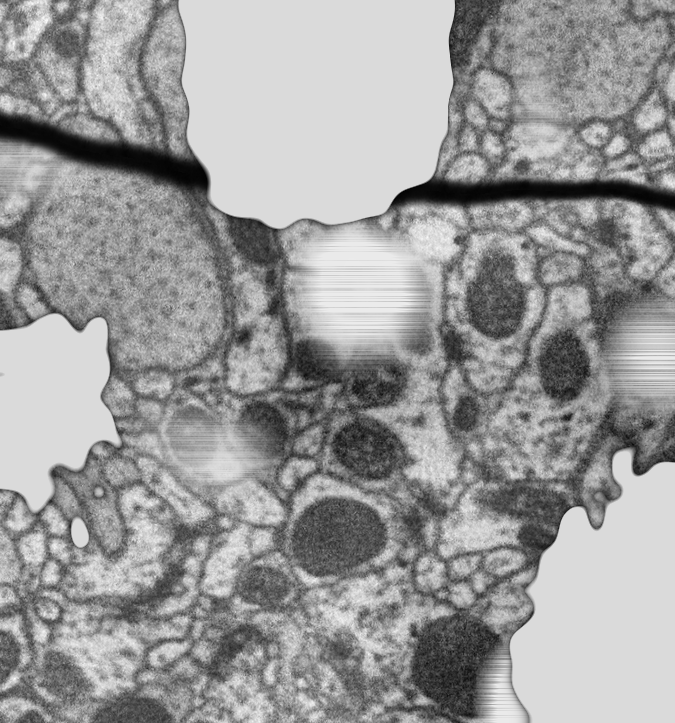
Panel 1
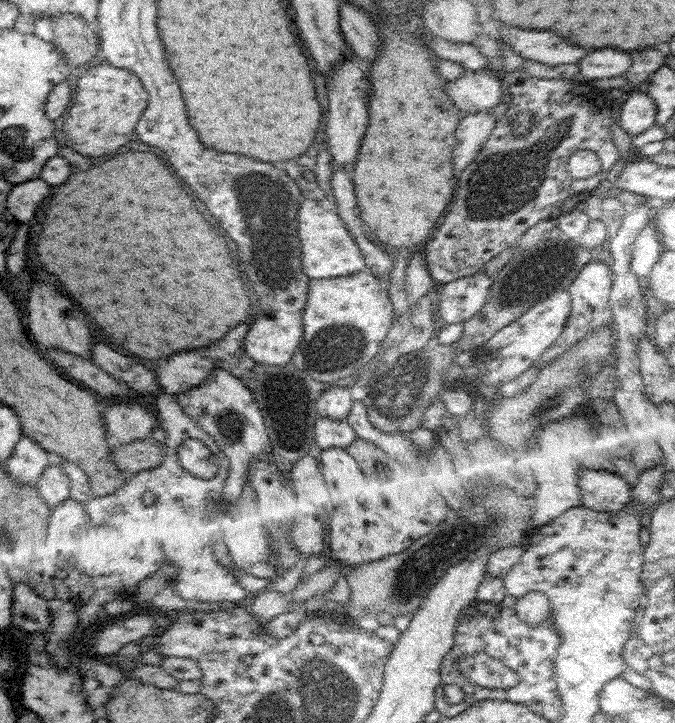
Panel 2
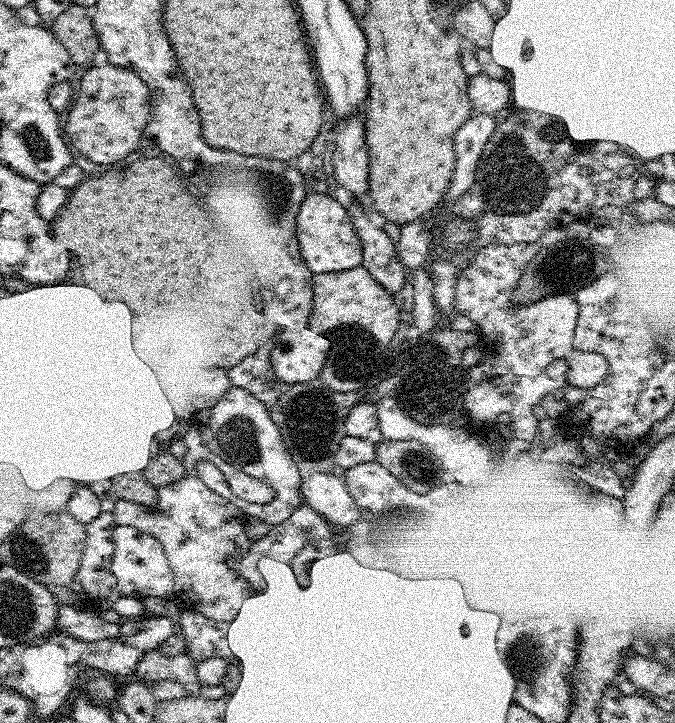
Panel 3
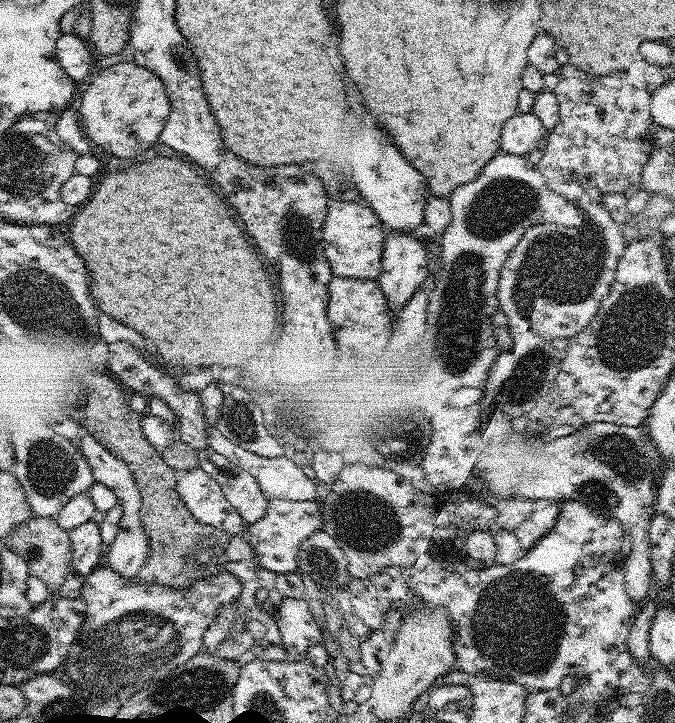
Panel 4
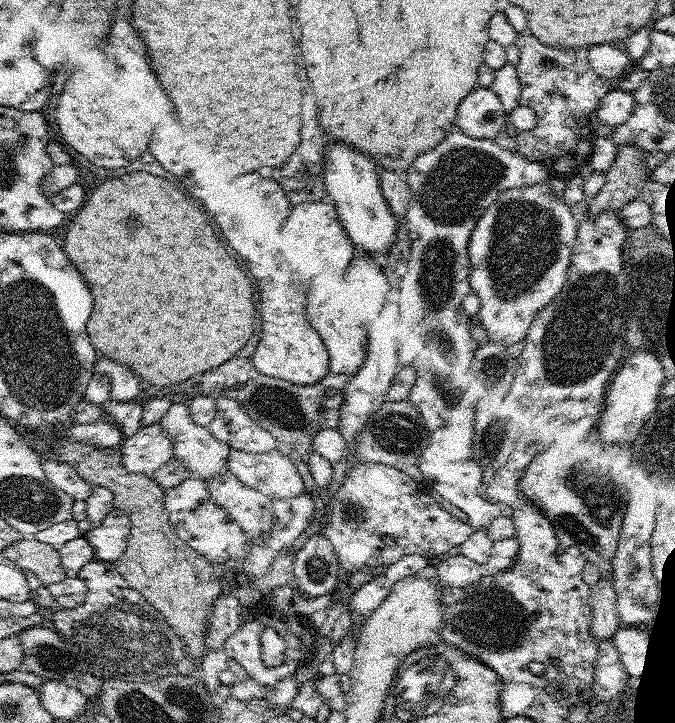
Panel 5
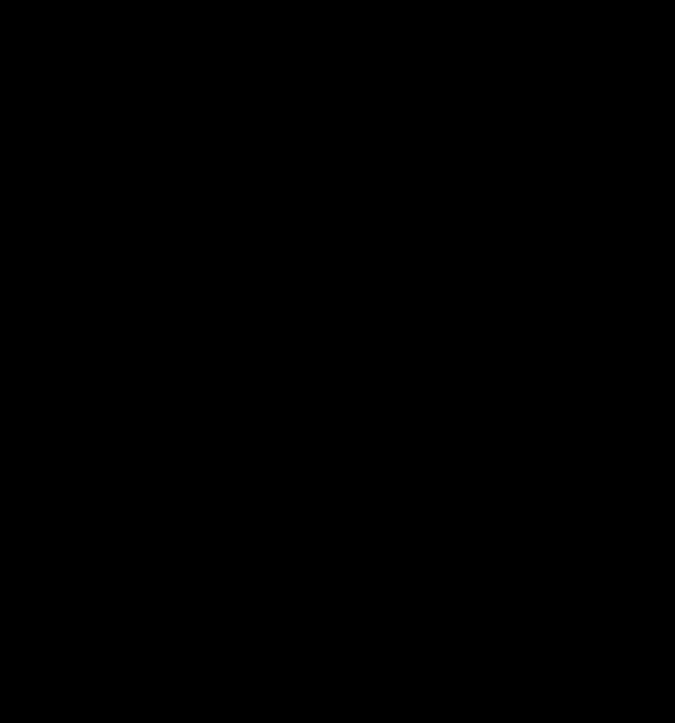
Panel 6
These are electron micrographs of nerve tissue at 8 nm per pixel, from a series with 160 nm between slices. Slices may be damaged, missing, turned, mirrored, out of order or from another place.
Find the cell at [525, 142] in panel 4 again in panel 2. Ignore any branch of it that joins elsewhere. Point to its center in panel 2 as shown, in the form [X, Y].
[475, 92]

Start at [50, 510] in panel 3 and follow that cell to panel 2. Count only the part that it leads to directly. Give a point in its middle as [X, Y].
[29, 461]

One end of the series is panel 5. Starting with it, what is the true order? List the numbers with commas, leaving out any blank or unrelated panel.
5, 4, 1, 3, 2

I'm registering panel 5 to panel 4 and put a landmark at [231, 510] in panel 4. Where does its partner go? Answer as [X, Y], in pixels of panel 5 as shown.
[214, 513]

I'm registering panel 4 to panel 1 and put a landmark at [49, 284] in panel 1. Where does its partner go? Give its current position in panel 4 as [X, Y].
[93, 279]

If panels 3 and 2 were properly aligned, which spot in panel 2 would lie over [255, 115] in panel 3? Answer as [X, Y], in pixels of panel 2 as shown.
[247, 118]

